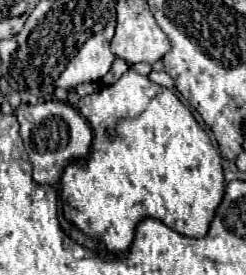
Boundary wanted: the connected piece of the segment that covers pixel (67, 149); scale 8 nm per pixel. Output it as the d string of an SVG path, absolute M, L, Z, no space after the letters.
M50 100L50 102L36 104L36 106L22 104L16 110L16 116L20 122L20 136L24 140L24 148L32 162L34 180L38 184L50 184L50 186L58 184L66 164L88 156L90 142L92 142L92 130L88 122L82 120L78 110L72 108L70 104L60 102L60 100Z

